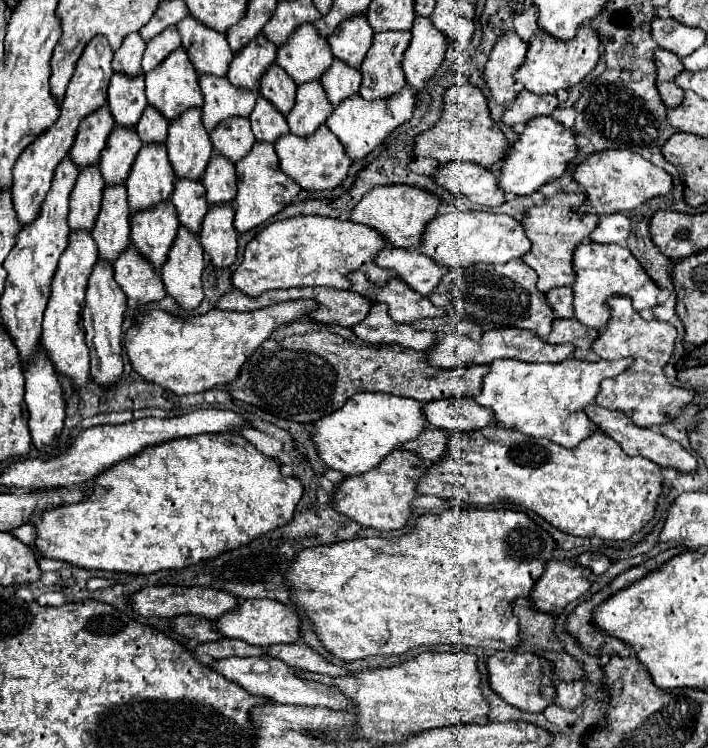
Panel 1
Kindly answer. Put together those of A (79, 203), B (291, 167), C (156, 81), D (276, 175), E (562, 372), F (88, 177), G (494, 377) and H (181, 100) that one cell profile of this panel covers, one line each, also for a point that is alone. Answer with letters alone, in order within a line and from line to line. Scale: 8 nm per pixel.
A F
B
C H
D
E G

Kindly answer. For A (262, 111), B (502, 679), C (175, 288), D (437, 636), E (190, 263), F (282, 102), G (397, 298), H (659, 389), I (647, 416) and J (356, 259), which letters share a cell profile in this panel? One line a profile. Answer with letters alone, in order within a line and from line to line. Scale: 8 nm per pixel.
A
B
C E
D
F
G
H I
J

